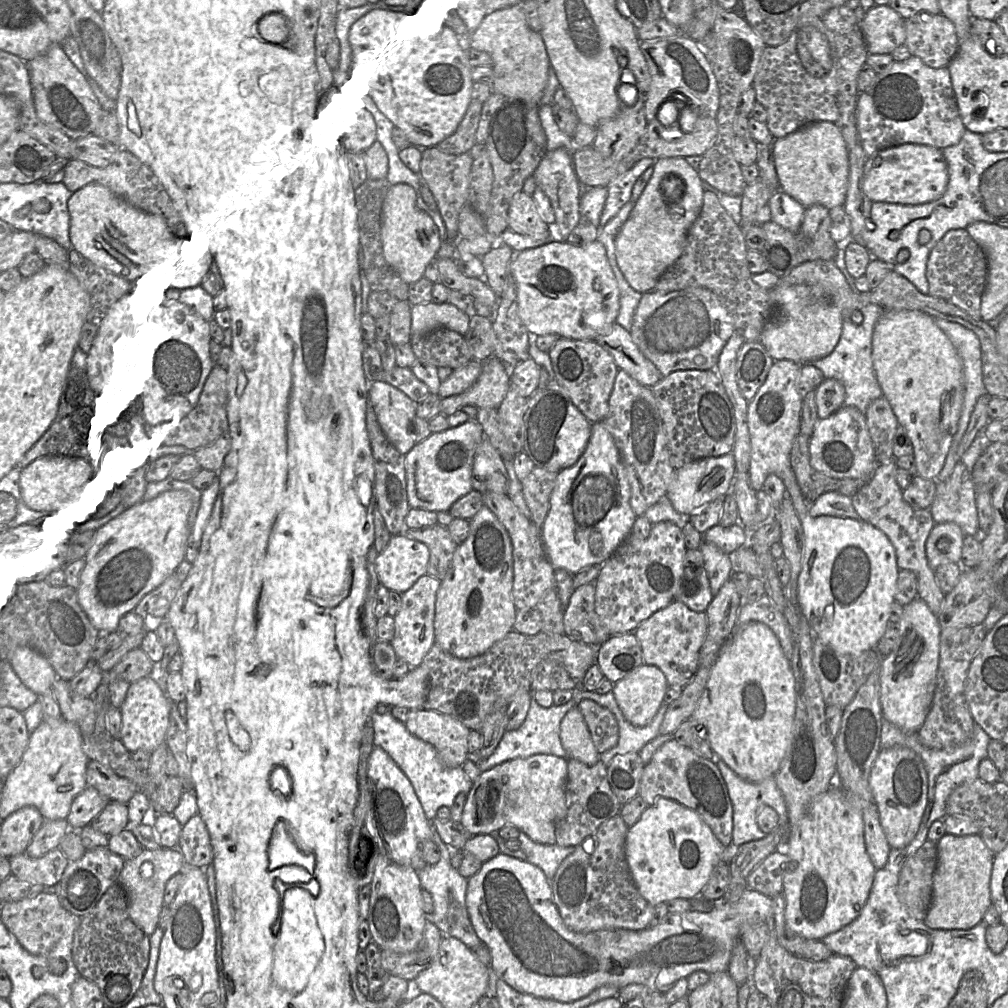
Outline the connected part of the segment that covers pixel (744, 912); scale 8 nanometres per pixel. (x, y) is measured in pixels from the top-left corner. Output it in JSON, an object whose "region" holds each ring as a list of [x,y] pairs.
{"region":[[[502,853],[484,862],[481,869],[468,879],[466,892],[468,915],[476,935],[490,951],[492,972],[520,993],[561,1003],[574,1002],[605,985],[620,989],[629,984],[643,984],[665,993],[679,979],[688,978],[694,971],[728,971],[736,939],[751,925],[766,923],[771,906],[771,897],[747,888],[736,902],[725,903],[710,912],[668,912],[661,923],[643,930],[616,929],[578,933],[564,924],[554,901],[551,881],[544,872],[526,860]]]}

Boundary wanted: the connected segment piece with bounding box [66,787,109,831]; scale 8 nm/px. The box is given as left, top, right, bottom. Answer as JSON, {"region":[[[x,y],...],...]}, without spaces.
{"region":[[[86,787],[71,804],[69,815],[66,818],[70,830],[79,831],[90,825],[108,803],[109,801],[101,796],[96,789]]]}

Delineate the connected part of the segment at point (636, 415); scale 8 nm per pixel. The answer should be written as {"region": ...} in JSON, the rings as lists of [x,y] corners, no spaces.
{"region":[[[619,369],[603,424],[611,434],[631,489],[630,505],[637,517],[667,496],[675,469],[669,460],[667,437],[652,390]]]}

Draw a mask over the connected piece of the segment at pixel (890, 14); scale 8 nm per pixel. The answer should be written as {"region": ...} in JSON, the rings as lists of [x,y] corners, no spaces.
{"region":[[[874,5],[860,24],[868,53],[891,54],[905,43],[904,18],[889,5]]]}

